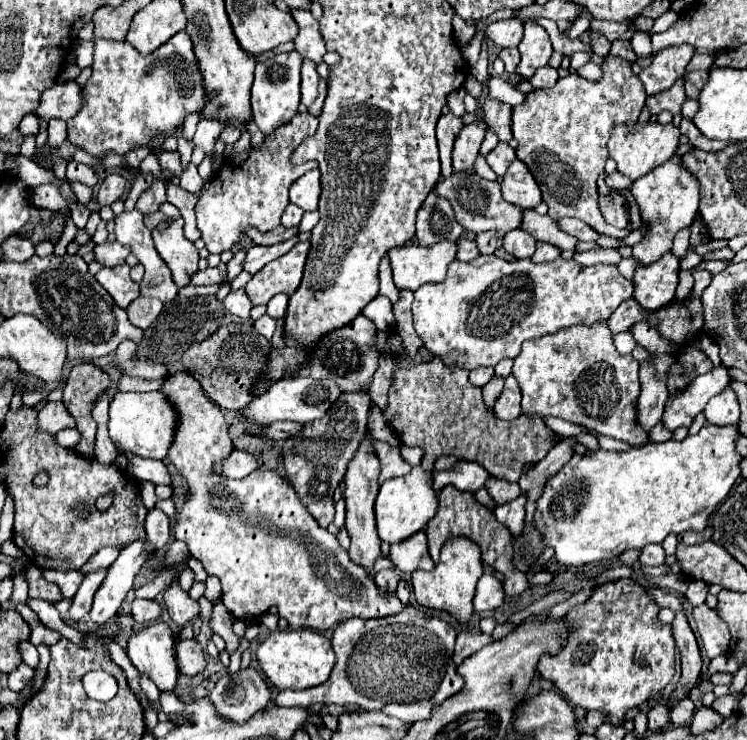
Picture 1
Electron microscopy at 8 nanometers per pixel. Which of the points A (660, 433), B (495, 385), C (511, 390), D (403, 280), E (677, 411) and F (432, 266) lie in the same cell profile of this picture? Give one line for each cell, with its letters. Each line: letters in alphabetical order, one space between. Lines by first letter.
A
B
C
D F
E

